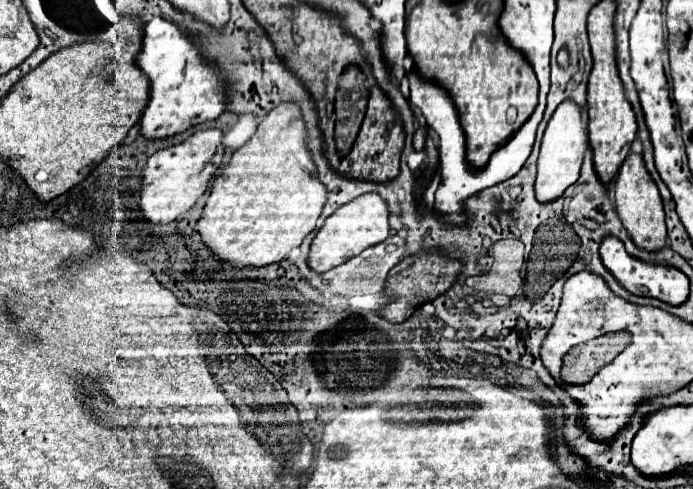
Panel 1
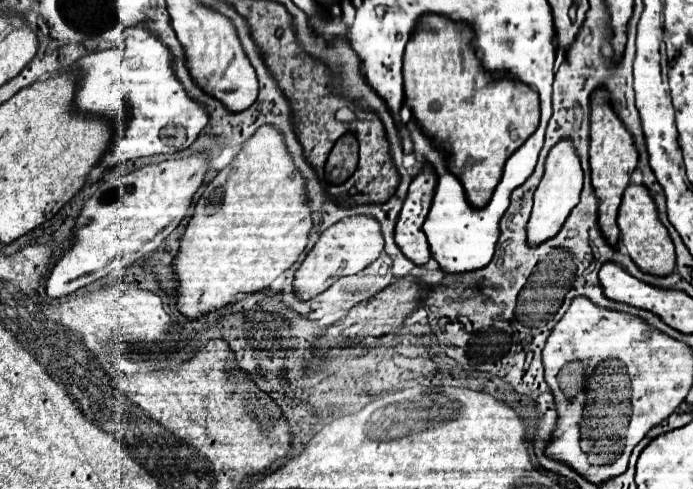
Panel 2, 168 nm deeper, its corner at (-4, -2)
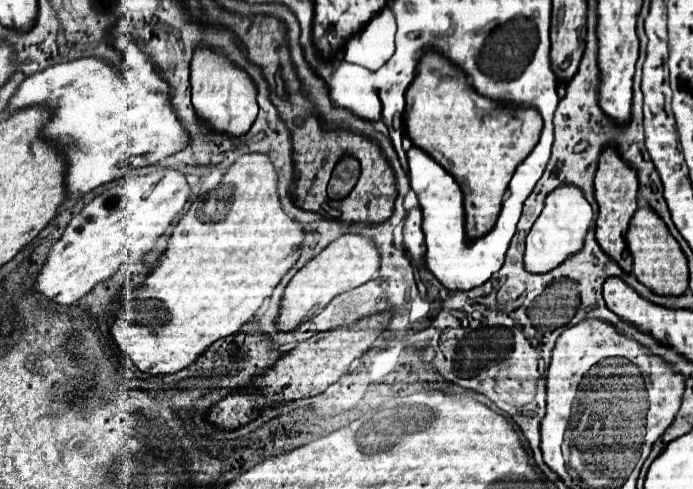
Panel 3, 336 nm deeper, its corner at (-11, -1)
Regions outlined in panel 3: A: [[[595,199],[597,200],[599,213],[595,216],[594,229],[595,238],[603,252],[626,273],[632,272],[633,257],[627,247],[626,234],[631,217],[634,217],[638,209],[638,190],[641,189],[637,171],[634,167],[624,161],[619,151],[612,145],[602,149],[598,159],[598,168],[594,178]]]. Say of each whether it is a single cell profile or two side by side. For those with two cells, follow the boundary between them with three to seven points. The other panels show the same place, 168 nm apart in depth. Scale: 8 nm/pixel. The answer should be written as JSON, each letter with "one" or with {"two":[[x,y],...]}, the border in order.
{"A":"one"}

